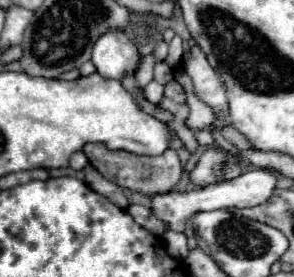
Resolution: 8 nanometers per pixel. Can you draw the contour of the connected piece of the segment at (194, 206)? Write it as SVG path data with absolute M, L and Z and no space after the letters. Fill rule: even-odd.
M249 169L243 175L231 179L231 181L219 181L213 185L207 185L205 189L195 189L195 191L187 191L187 193L165 193L165 195L155 195L157 205L163 205L161 209L157 207L155 213L157 217L161 217L173 231L185 231L185 223L191 217L191 213L199 213L199 211L213 211L213 209L229 209L229 207L253 207L253 205L261 205L267 203L269 197L273 195L277 187L277 173L269 171L269 169Z

